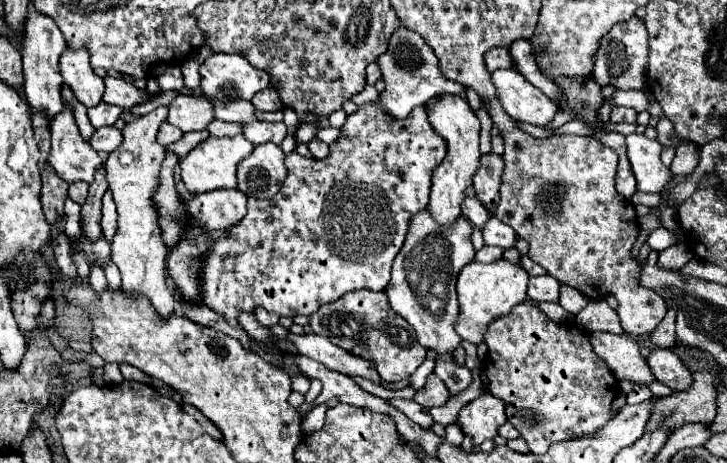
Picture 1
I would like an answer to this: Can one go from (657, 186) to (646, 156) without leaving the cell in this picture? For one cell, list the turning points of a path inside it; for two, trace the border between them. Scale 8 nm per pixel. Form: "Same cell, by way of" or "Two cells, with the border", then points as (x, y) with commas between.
Same cell, by way of (654, 170)

